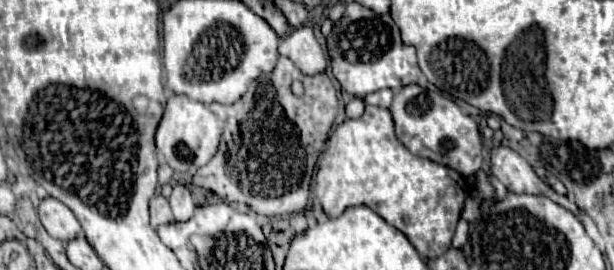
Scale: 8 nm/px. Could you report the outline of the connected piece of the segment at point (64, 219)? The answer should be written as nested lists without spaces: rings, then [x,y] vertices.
[[[48,197],[40,203],[40,221],[44,229],[58,241],[70,241],[82,233],[74,213],[54,197]]]

